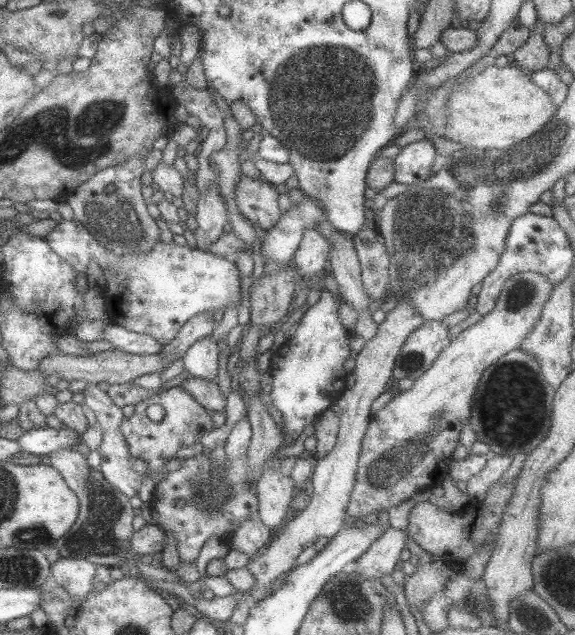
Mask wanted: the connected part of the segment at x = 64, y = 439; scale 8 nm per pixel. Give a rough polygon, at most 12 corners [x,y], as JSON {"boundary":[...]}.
{"boundary":[[65,426],[24,430],[21,450],[40,456],[82,448],[81,435]]}

